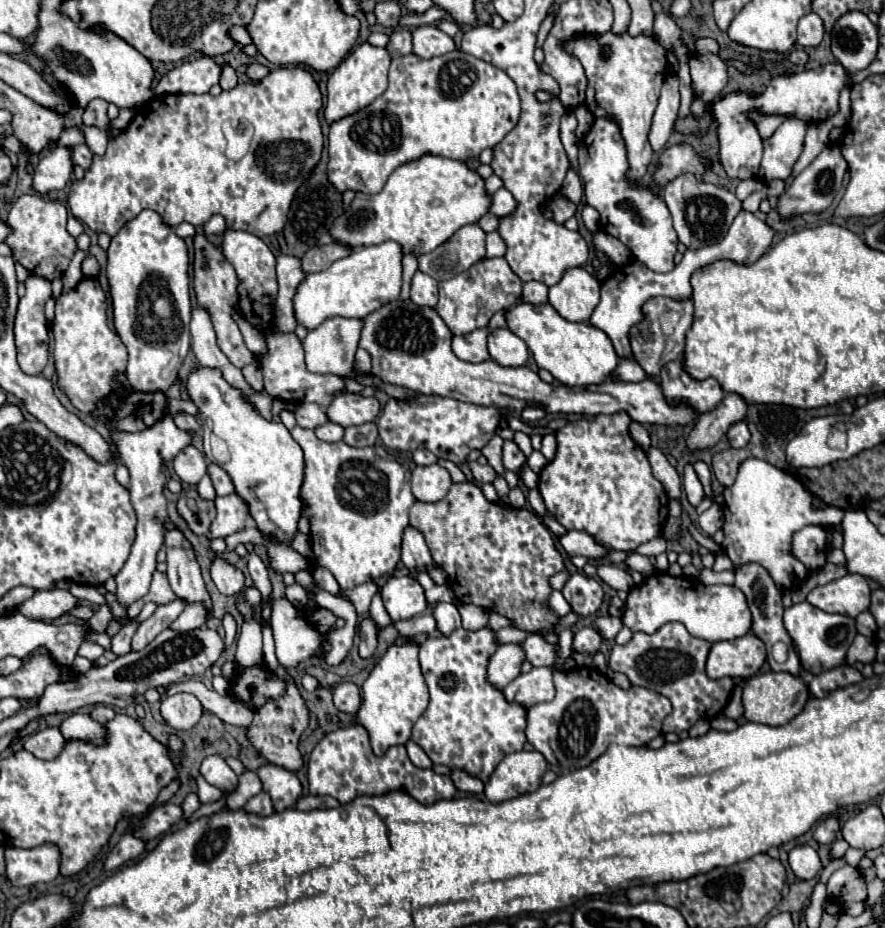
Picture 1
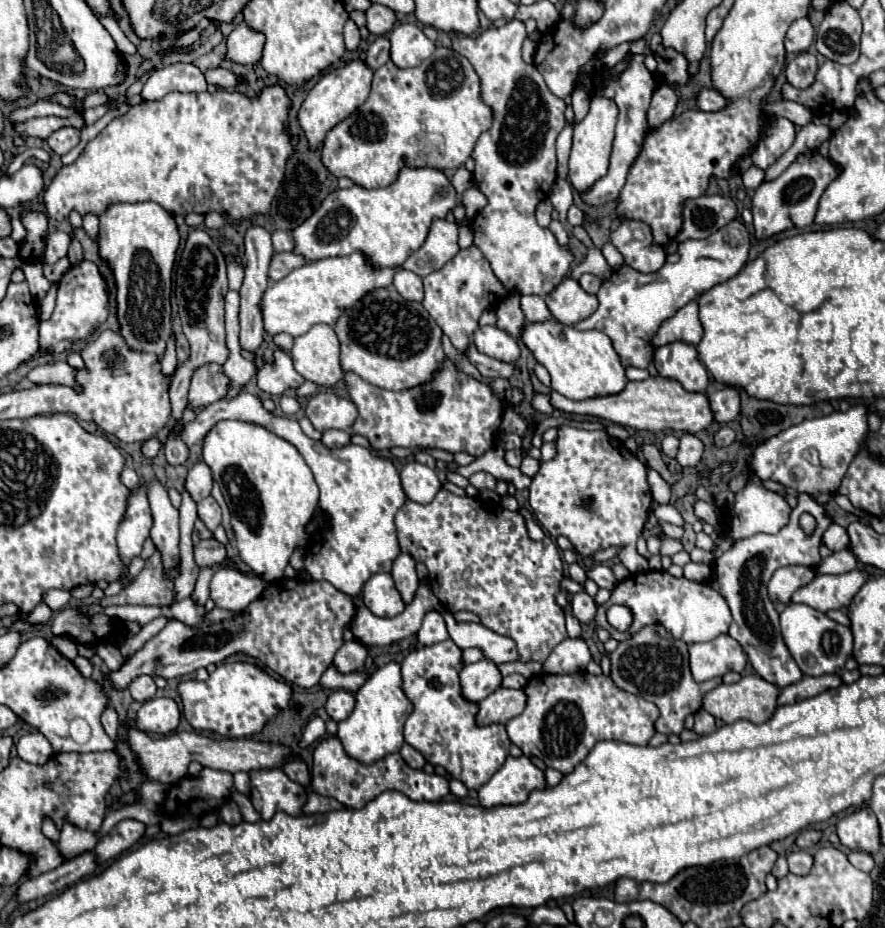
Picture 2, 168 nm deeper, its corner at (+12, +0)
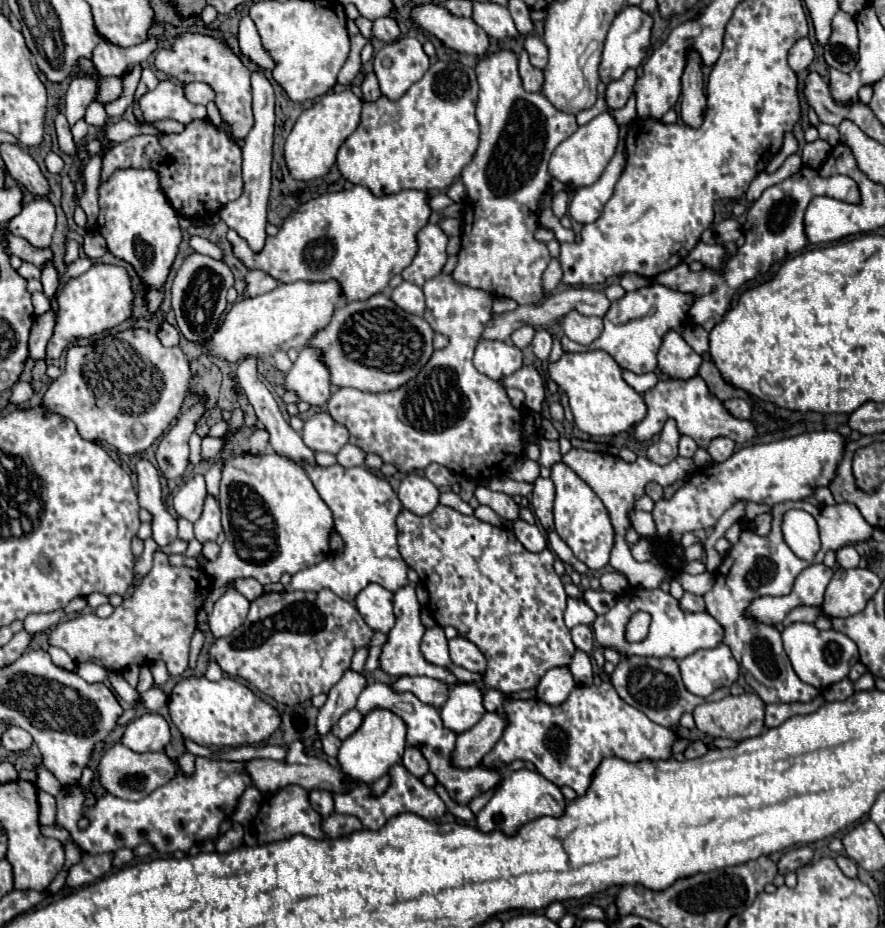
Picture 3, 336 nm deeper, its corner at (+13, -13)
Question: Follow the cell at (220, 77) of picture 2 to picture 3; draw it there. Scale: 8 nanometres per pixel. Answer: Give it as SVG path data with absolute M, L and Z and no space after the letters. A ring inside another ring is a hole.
M192 82L192 84L186 84L184 86L184 94L188 96L188 100L192 102L192 104L208 104L208 102L212 102L214 100L214 90L208 86L208 84L204 84L204 82Z

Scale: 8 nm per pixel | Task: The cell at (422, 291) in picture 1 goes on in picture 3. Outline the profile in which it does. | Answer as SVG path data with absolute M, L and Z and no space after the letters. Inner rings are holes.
M402 282L400 286L396 286L390 294L390 298L394 300L396 306L404 308L404 312L408 314L416 314L422 316L426 302L424 302L424 292L420 286L412 284L412 282Z

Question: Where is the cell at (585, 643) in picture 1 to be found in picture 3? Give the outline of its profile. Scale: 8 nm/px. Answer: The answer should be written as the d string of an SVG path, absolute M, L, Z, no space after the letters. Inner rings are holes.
M552 668L540 680L540 684L536 688L536 696L538 696L538 700L544 700L546 704L558 706L570 696L572 688L574 688L574 678L572 678L570 670L568 668Z

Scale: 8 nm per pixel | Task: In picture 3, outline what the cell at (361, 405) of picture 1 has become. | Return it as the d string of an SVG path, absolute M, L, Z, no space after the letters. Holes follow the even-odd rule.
M328 412L310 416L302 428L304 444L314 452L336 454L348 442L348 436L348 430L334 422L332 416L328 416Z

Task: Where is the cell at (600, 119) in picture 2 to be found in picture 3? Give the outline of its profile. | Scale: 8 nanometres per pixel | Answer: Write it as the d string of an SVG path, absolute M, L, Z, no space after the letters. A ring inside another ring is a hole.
M604 112L604 114L596 116L594 120L590 120L588 124L580 126L568 140L564 140L562 144L556 146L556 150L552 152L552 158L548 162L548 172L550 172L550 176L564 182L572 190L590 186L602 176L604 168L608 166L608 162L612 160L612 156L616 152L616 146L618 146L618 124L608 112Z

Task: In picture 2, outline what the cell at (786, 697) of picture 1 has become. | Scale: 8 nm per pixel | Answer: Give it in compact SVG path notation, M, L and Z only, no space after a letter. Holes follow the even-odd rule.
M745 675L741 681L733 685L719 685L717 689L709 691L703 699L703 709L725 723L735 723L739 719L745 719L751 723L765 723L771 719L773 711L777 709L777 695L779 695L777 685L765 681L759 675Z

